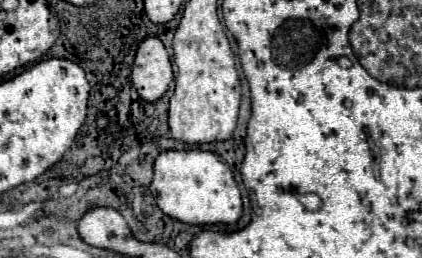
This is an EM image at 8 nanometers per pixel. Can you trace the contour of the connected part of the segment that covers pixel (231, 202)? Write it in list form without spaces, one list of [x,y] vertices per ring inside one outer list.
[[[206,150],[162,152],[154,162],[154,180],[150,190],[164,214],[192,226],[234,224],[242,216],[242,196],[232,170]]]

